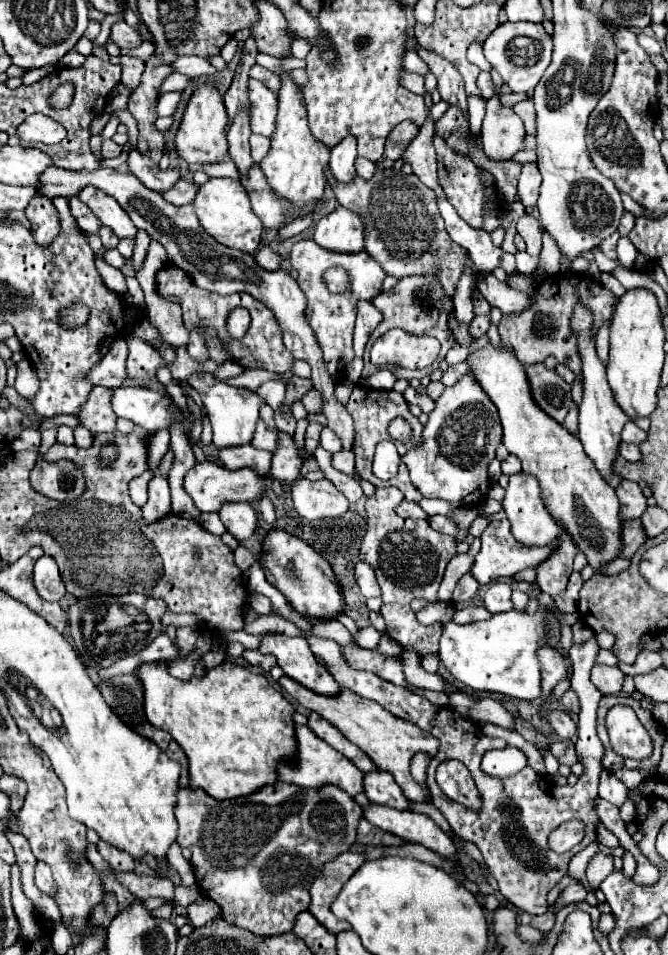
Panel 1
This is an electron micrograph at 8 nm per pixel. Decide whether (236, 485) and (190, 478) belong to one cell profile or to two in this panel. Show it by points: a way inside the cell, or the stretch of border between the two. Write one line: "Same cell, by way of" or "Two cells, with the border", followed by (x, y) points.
Same cell, by way of (217, 472)

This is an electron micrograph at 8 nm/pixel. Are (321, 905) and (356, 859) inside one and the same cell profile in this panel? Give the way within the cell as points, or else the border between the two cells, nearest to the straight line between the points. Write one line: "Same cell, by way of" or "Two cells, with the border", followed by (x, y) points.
Same cell, by way of (341, 862)

